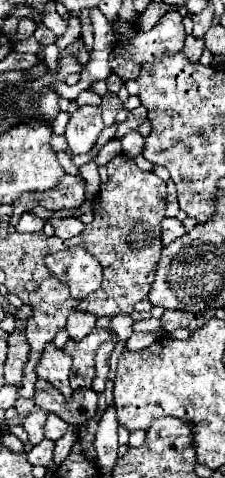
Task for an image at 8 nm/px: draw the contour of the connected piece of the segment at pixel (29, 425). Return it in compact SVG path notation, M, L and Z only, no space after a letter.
M35 410L23 420L23 428L29 434L31 444L39 444L43 440L43 426L45 426L47 412L45 410Z

